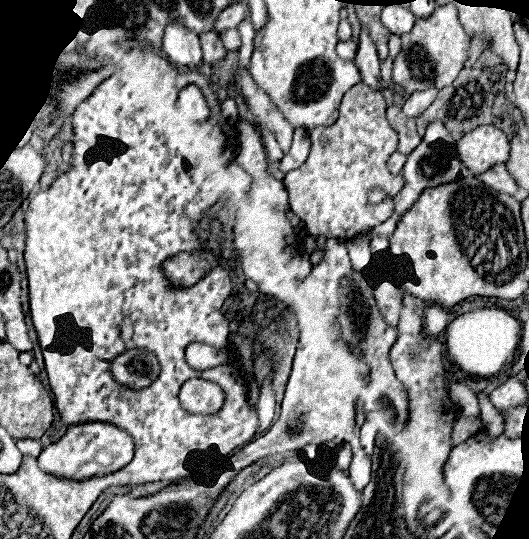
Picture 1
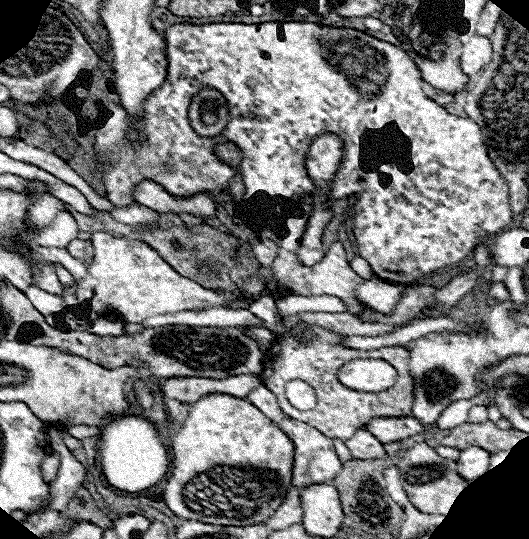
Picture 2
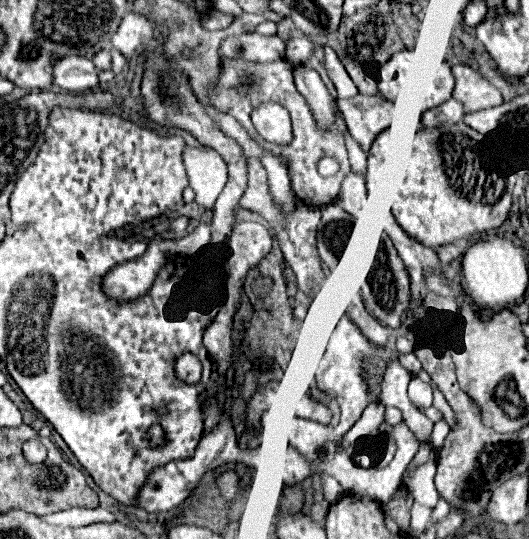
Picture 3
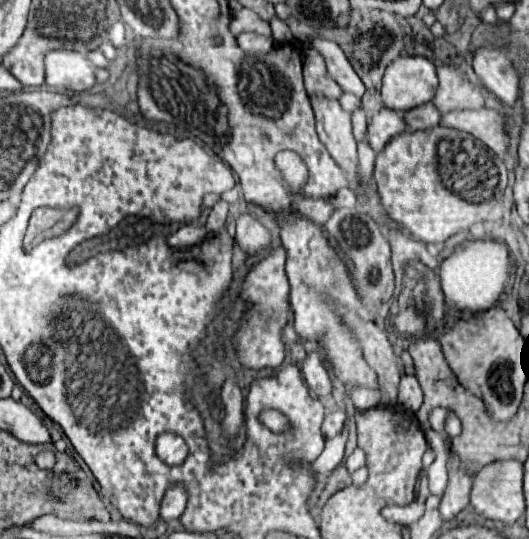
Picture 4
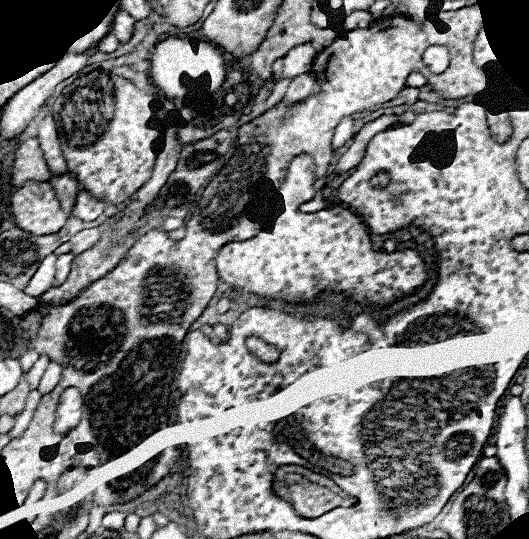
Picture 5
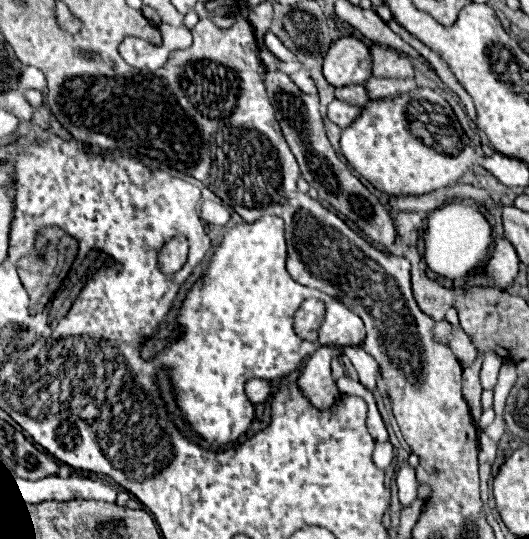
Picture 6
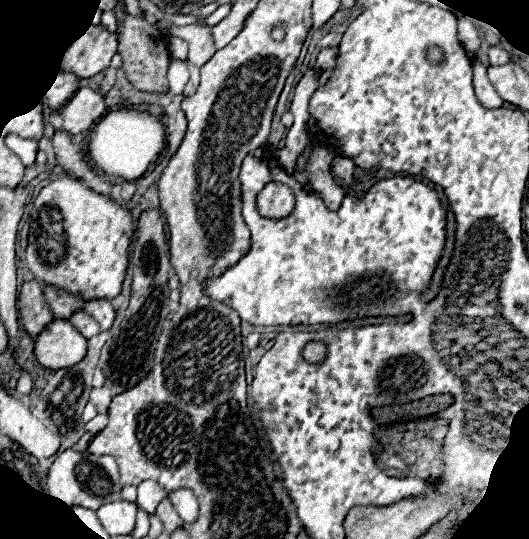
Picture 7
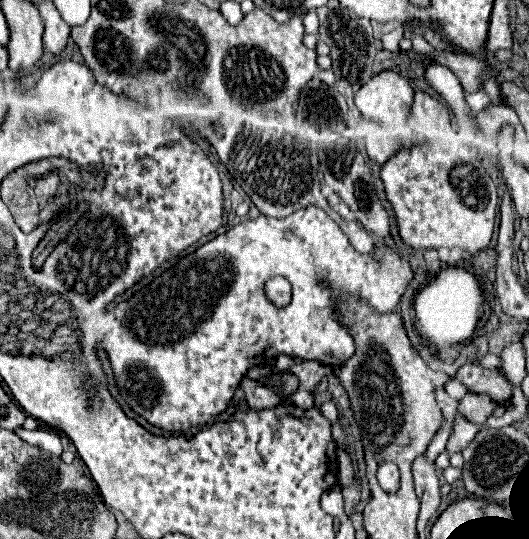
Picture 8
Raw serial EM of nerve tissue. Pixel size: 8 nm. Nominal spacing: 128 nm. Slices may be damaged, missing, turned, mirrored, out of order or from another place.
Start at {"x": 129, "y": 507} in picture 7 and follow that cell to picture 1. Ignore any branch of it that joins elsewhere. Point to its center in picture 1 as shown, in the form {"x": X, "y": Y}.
{"x": 396, "y": 18}

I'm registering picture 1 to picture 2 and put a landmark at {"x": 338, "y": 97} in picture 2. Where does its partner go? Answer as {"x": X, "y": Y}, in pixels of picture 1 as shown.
{"x": 82, "y": 248}

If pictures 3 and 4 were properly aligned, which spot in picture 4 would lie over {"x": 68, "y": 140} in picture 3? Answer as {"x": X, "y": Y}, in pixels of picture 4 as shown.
{"x": 75, "y": 143}

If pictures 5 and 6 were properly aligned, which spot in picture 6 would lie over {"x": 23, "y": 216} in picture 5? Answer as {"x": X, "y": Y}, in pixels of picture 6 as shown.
{"x": 346, "y": 42}

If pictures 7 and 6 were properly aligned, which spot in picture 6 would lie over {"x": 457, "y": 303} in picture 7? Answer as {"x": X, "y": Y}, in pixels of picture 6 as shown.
{"x": 112, "y": 392}

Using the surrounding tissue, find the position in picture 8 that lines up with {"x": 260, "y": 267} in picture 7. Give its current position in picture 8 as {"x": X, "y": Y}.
{"x": 276, "y": 269}

